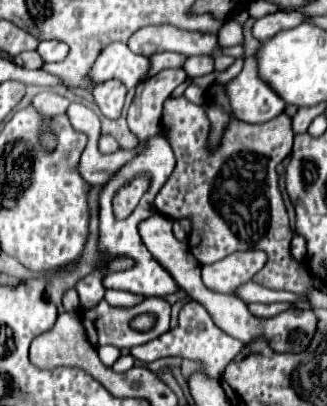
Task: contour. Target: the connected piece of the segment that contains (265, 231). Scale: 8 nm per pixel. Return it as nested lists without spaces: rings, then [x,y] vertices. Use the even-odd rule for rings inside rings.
[[[185,96],[179,98],[167,98],[163,106],[163,126],[169,130],[169,144],[175,152],[177,166],[163,186],[163,190],[155,198],[155,208],[175,218],[191,218],[193,228],[189,234],[189,246],[191,254],[199,260],[199,264],[213,264],[225,256],[229,256],[235,250],[241,248],[259,248],[265,250],[269,260],[263,270],[259,270],[253,276],[253,282],[259,286],[271,288],[271,290],[287,290],[295,294],[305,294],[311,282],[311,274],[303,270],[295,260],[289,258],[289,216],[285,202],[279,192],[279,176],[275,172],[277,164],[283,162],[283,158],[293,148],[293,130],[291,130],[291,118],[281,114],[265,124],[245,124],[245,122],[229,122],[229,128],[223,136],[223,142],[219,150],[213,154],[207,152],[207,136],[209,136],[209,120],[203,106],[197,106],[189,102]]]

